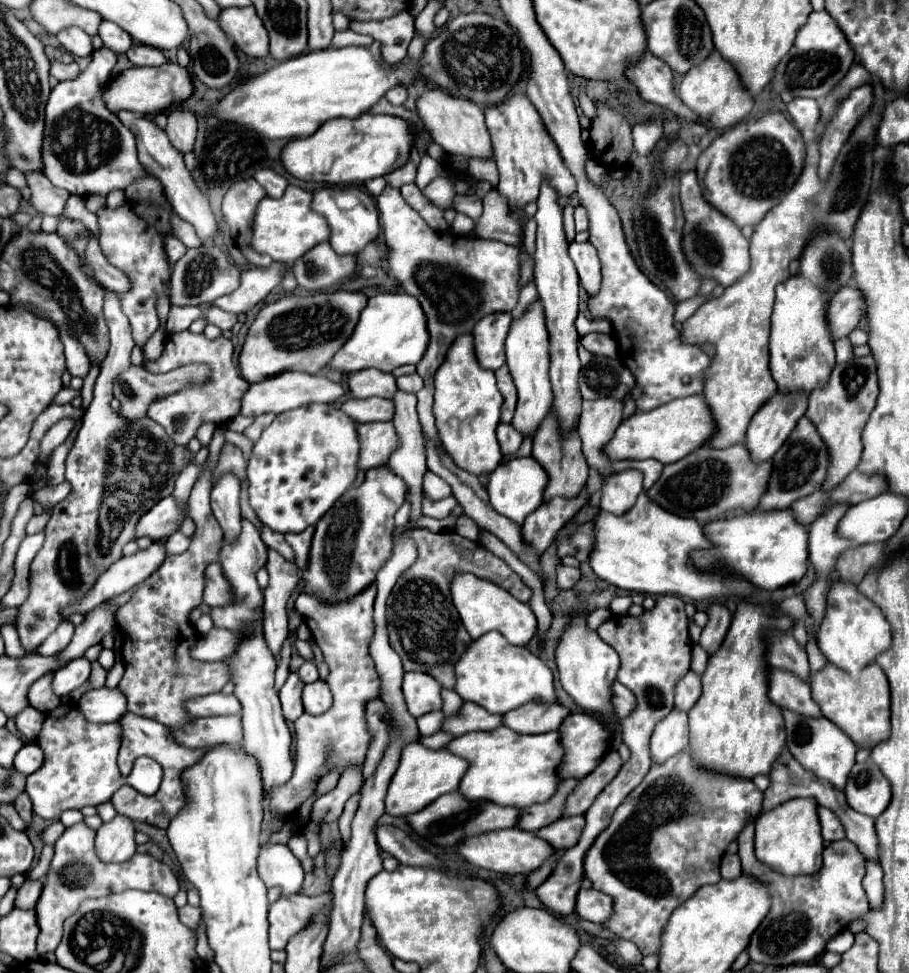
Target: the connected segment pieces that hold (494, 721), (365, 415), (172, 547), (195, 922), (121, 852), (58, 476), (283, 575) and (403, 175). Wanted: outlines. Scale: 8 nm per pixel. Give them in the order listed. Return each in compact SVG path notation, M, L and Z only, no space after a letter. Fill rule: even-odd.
M463 701L461 709L455 715L443 719L441 731L449 735L463 735L467 731L491 731L501 725L501 717L493 717L489 711L481 709L477 703Z
M381 397L369 399L349 399L341 405L341 409L353 417L357 423L371 423L371 421L393 421L395 405L391 401L383 401Z
M177 531L170 536L165 544L167 556L185 552L191 543L191 538Z
M185 905L183 909L179 909L179 919L183 925L187 925L195 935L199 931L199 921L201 921L201 911L199 907L189 907Z
M117 815L97 831L95 853L103 863L123 863L135 855L135 847L135 827L127 817Z
M79 420L75 424L71 433L69 433L67 441L65 441L63 445L59 445L59 447L53 451L51 461L49 461L49 467L47 467L47 479L49 479L49 483L51 483L51 485L57 485L57 483L61 483L61 481L63 481L63 473L65 473L65 465L63 465L63 463L65 463L65 457L67 457L67 453L69 453L71 445L73 445L73 441L75 441L81 425L82 420Z
M269 553L269 561L265 565L269 571L269 585L263 591L265 603L263 603L263 635L265 643L273 653L275 663L281 661L281 647L289 635L287 629L287 613L285 603L289 595L295 591L295 587L301 581L301 571L295 567L295 563L287 563L279 553Z
M409 159L405 165L401 165L399 169L383 175L383 179L387 181L387 185L393 185L393 187L401 187L409 181L415 181L415 173L417 173L417 165Z

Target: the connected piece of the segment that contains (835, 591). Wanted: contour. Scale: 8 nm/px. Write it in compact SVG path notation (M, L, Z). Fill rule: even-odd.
M837 579L831 585L825 617L817 629L815 639L819 651L829 659L829 663L849 673L859 673L867 663L875 661L877 653L885 651L891 645L891 631L887 619L883 617L883 611L869 597L861 595L855 583Z

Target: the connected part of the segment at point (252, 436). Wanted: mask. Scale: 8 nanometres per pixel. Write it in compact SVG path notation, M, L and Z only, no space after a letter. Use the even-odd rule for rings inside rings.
M265 413L265 415L261 415L261 417L255 417L255 421L243 431L243 435L249 439L249 441L257 441L259 437L261 437L261 433L263 433L263 429L273 421L273 413Z

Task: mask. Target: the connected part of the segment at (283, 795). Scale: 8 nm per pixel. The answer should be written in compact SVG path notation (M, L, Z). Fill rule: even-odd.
M371 583L359 595L329 603L321 597L313 597L311 593L301 593L295 601L295 609L303 615L313 641L323 651L325 663L329 665L327 685L333 693L333 705L329 711L321 715L303 715L295 721L297 731L297 757L295 771L289 785L281 785L273 789L273 813L279 817L287 817L295 813L301 803L313 795L315 785L313 779L319 779L325 773L325 761L329 759L329 769L339 767L343 771L349 763L361 765L365 759L367 745L371 741L365 725L365 703L377 697L377 671L373 659L369 657L369 637L373 637L373 601L377 587ZM331 745L331 753L325 753L325 747Z

